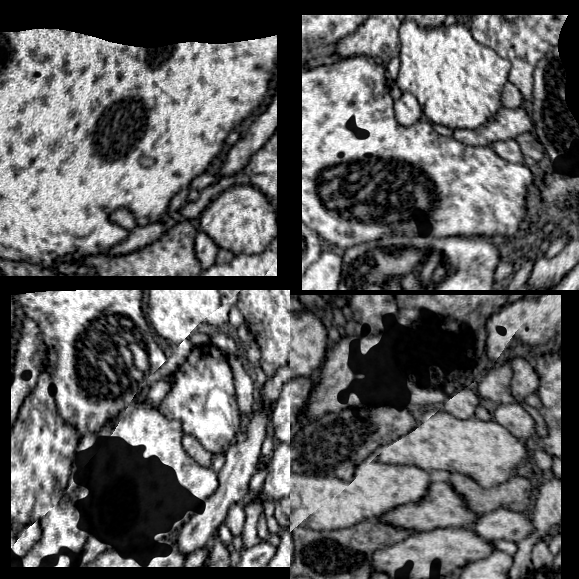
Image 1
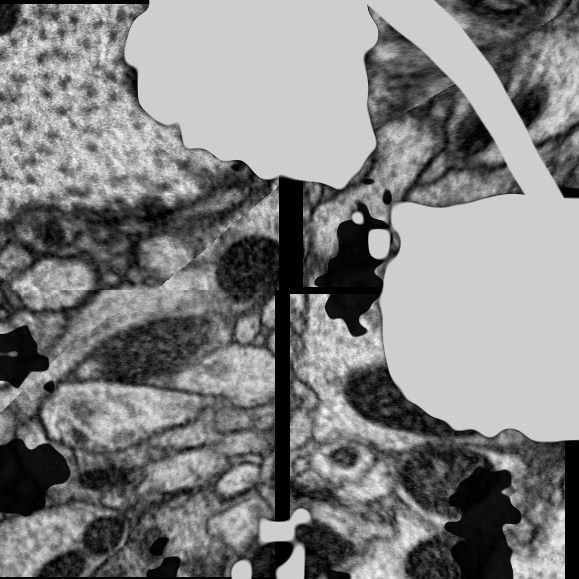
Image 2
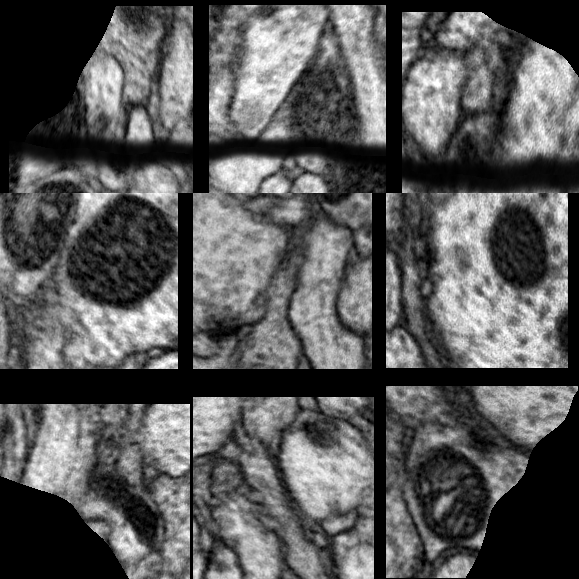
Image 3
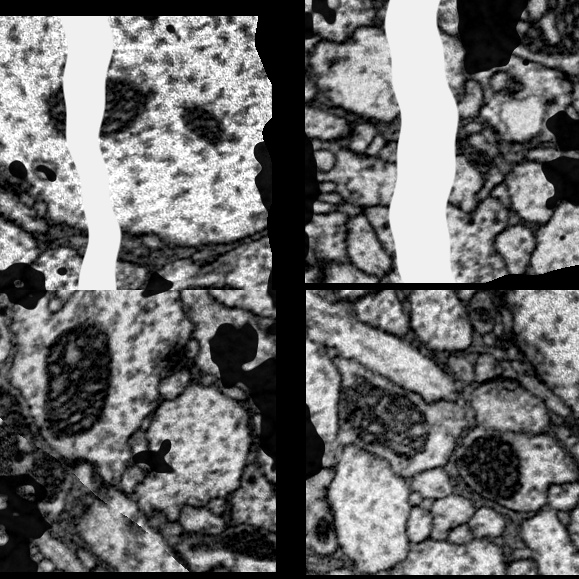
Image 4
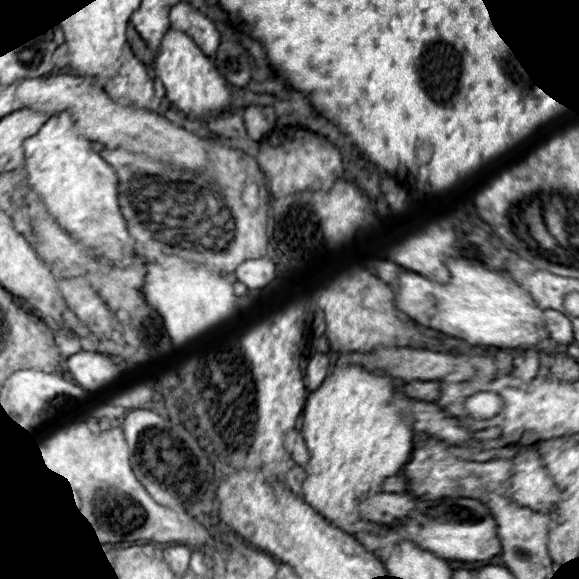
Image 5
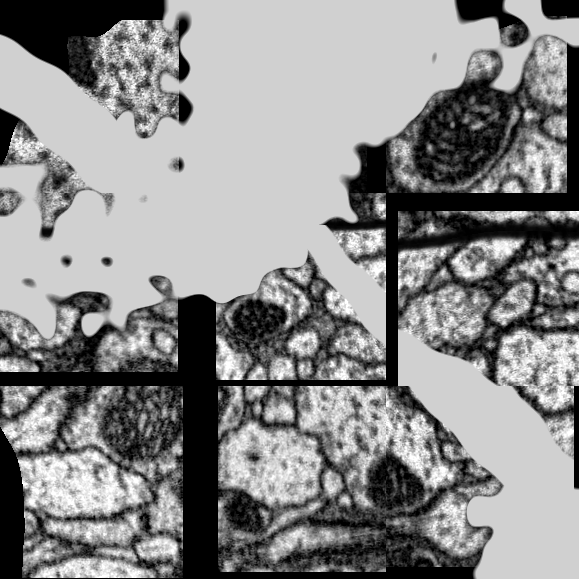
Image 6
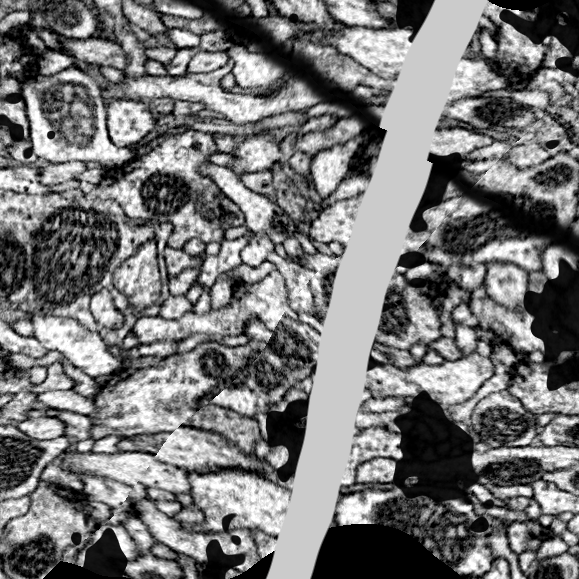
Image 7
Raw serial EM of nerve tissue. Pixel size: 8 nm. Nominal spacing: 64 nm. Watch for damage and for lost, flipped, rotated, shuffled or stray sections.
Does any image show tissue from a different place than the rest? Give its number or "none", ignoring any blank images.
7

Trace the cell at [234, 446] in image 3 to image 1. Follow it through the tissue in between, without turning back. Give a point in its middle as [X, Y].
[196, 560]

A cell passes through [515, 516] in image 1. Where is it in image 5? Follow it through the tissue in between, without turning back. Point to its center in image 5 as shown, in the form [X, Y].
[89, 307]

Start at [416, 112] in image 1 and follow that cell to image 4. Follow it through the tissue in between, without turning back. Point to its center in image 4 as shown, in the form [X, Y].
[172, 387]

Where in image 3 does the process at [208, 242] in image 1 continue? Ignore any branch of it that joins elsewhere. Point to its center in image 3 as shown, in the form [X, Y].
[367, 242]

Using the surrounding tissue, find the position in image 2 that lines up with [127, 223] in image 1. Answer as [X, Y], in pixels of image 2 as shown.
[205, 181]

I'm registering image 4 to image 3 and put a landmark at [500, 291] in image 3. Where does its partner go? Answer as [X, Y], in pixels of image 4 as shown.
[119, 142]

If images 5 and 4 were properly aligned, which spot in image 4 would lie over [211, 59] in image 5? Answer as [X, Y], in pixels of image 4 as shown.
[464, 303]

